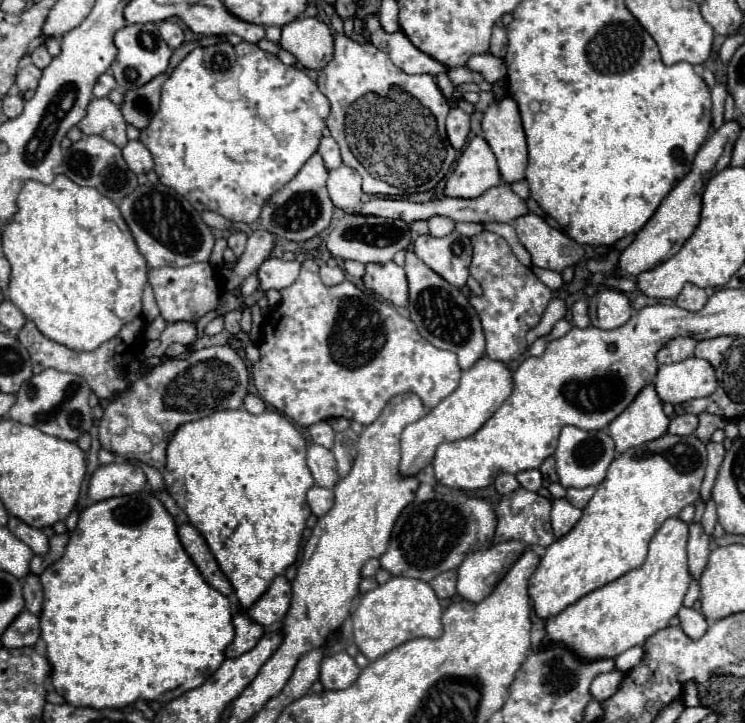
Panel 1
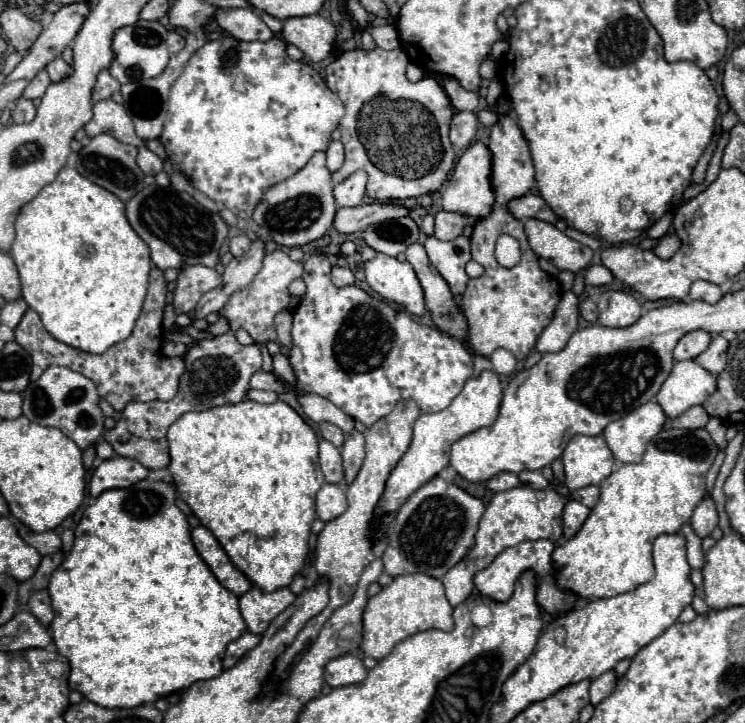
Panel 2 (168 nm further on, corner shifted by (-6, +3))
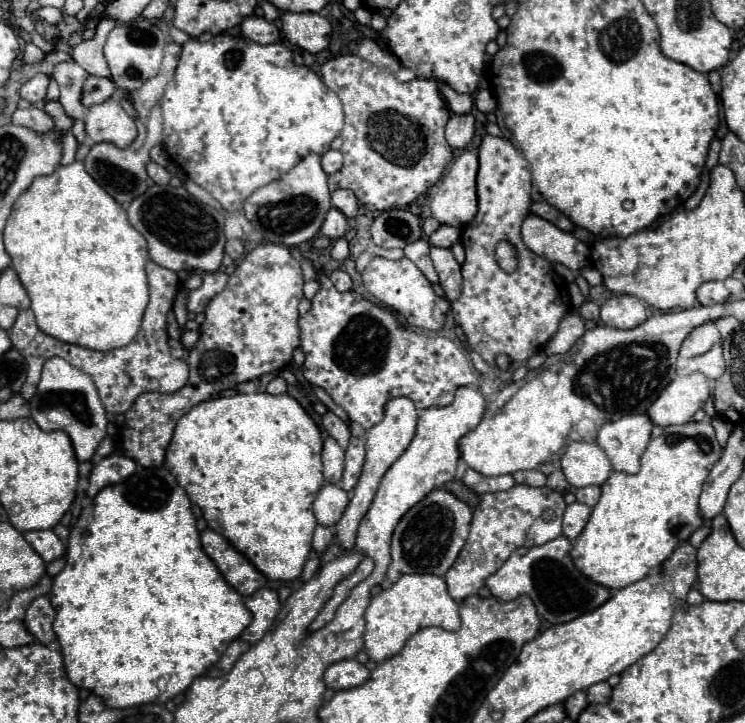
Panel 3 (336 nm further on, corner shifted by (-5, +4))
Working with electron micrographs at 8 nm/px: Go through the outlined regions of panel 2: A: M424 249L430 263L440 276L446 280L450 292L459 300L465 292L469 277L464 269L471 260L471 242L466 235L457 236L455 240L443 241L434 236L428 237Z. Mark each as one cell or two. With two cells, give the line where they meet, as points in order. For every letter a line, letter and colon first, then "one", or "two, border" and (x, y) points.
A: one

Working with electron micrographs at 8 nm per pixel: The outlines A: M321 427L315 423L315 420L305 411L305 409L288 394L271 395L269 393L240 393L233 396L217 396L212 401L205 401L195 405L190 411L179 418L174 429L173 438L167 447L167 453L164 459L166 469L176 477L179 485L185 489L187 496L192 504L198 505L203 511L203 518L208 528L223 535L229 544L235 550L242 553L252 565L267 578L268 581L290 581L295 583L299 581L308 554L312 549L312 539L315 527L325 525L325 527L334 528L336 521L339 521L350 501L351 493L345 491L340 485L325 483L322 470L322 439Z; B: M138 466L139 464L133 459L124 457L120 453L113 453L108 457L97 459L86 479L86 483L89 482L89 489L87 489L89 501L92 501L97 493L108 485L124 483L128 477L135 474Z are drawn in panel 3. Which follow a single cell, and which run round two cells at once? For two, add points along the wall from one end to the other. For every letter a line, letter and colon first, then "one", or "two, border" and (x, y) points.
A: two, border (325, 483), (312, 500), (312, 511), (318, 523)
B: one

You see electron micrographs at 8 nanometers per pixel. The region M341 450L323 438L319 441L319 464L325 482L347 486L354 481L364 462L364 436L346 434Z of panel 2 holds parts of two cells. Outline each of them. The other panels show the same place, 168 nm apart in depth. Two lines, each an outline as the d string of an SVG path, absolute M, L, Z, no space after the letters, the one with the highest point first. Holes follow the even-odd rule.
M360 432L346 434L342 445L342 460L345 475L344 486L347 486L354 481L364 462L364 436Z
M323 438L319 441L319 464L325 482L344 486L345 475L341 450Z

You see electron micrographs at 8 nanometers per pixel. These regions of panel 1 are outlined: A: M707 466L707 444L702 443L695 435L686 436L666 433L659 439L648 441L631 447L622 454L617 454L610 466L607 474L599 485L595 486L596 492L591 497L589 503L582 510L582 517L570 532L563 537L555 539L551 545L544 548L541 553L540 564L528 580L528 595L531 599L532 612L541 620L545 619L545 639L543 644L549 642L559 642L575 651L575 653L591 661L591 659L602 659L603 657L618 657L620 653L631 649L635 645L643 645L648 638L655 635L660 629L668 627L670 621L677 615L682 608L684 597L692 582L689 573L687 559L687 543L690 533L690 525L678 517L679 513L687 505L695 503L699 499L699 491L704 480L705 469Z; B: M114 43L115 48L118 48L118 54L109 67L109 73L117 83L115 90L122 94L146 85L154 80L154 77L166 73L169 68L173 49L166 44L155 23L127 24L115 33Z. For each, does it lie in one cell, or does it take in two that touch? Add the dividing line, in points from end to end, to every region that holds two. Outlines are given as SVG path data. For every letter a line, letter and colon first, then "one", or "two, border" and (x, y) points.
A: two, border (677, 516), (670, 516), (655, 531), (645, 559), (639, 566), (590, 590), (547, 620)
B: one

